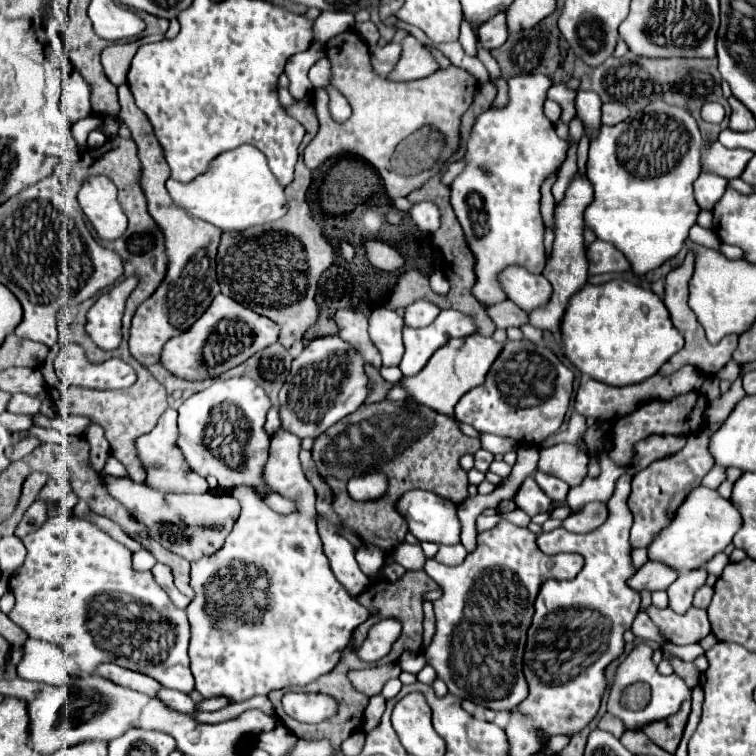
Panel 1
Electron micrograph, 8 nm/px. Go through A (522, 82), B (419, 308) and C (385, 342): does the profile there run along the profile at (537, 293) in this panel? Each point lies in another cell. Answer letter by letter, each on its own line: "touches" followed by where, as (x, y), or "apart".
A: touches (508, 267)
B: apart
C: apart

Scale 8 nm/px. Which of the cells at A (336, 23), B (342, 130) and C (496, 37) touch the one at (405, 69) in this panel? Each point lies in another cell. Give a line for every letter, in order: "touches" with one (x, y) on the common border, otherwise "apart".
A: apart
B: touches (414, 79)
C: apart

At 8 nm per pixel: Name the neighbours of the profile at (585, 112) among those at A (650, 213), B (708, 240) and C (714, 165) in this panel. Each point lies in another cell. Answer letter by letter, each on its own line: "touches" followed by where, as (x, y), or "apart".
A: touches (596, 132)
B: apart
C: apart

